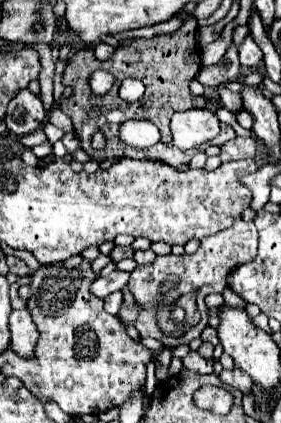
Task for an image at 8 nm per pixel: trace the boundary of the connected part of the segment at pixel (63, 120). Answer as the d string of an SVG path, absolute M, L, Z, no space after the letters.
M55 104L49 112L49 122L55 124L57 128L61 128L63 132L71 132L71 120L63 114L63 110L59 108L59 104Z

